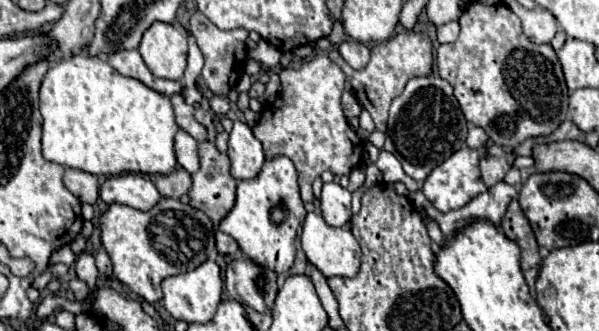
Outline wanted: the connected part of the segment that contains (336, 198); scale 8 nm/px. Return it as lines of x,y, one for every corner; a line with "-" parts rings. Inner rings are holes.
336,182
324,184
322,196
320,196
320,210
324,220
332,226
344,226
352,216
350,198
352,198
350,192
340,184

